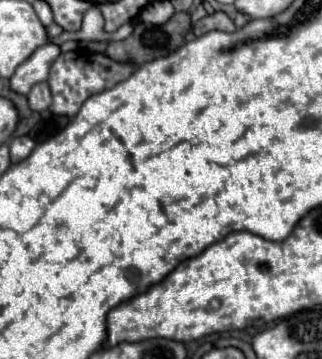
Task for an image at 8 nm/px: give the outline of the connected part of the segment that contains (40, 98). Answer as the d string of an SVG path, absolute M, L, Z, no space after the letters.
M45 81L33 85L33 89L29 91L29 107L33 111L45 111L49 105L51 105L51 89L49 89L49 85Z

